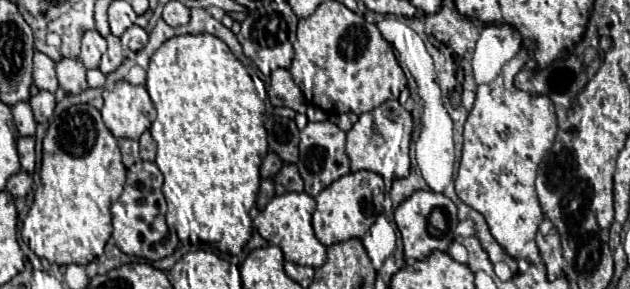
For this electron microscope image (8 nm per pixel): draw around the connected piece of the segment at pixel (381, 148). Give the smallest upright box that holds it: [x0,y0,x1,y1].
[346,100,414,186]

